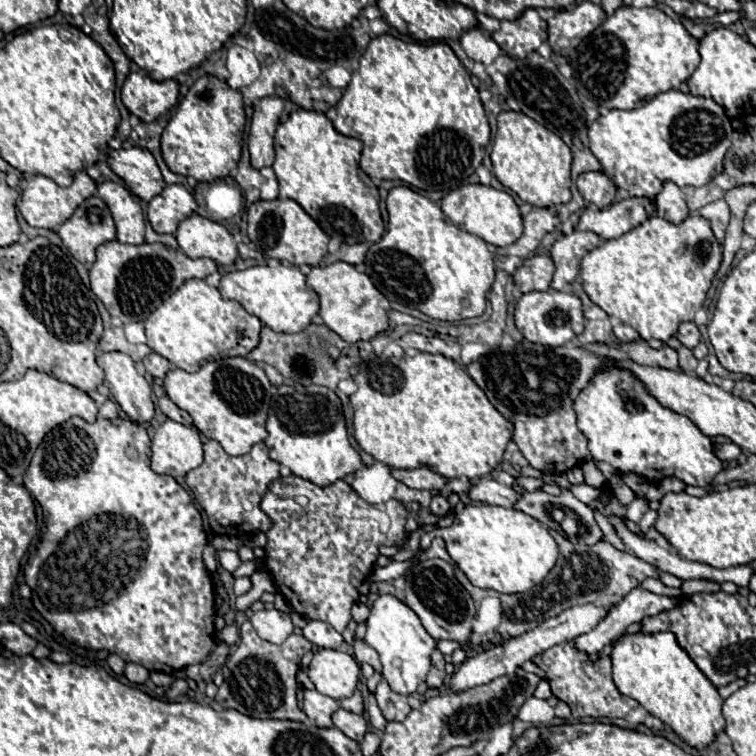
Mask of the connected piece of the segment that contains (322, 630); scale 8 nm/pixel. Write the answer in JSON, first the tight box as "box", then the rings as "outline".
{"box":[303,621,343,649],"outline":[[[309,621],[303,629],[303,635],[317,647],[339,649],[343,645],[343,637],[329,623],[323,621]]]}

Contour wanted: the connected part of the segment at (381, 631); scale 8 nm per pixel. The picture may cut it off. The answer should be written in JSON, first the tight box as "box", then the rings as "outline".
{"box":[365,595,437,695],"outline":[[[379,595],[371,605],[371,615],[365,625],[365,643],[379,653],[383,663],[383,677],[389,687],[399,695],[413,695],[417,685],[425,681],[431,669],[431,653],[435,651],[437,641],[425,631],[415,611],[395,595]]]}

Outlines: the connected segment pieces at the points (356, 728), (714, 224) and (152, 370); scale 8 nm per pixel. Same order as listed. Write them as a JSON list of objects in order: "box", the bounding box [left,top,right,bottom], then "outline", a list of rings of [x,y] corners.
[{"box":[333,709,367,743],"outline":[[[339,709],[333,717],[333,725],[343,731],[347,737],[351,737],[353,741],[361,743],[363,741],[363,735],[367,731],[367,721],[363,715],[357,715],[357,713],[351,713],[351,711],[345,711],[345,709]]]},{"box":[699,199,731,239],"outline":[[[717,199],[717,201],[709,203],[709,205],[705,205],[699,213],[711,223],[711,229],[713,229],[715,237],[721,239],[725,235],[725,229],[729,225],[729,215],[731,215],[727,201],[725,199]]]},{"box":[143,353,169,377],"outline":[[[149,353],[145,359],[143,359],[143,367],[145,371],[151,375],[151,377],[165,377],[165,373],[169,371],[169,361],[157,353]]]}]

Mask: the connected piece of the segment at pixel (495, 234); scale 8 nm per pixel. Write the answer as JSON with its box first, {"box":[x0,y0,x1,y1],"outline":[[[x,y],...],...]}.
{"box":[441,183,523,247],"outline":[[[477,183],[477,185],[459,187],[441,201],[441,209],[453,225],[457,225],[457,227],[481,237],[485,243],[491,243],[497,247],[515,243],[523,233],[521,213],[519,213],[517,203],[513,201],[513,197],[507,191],[497,191],[489,185]]]}

